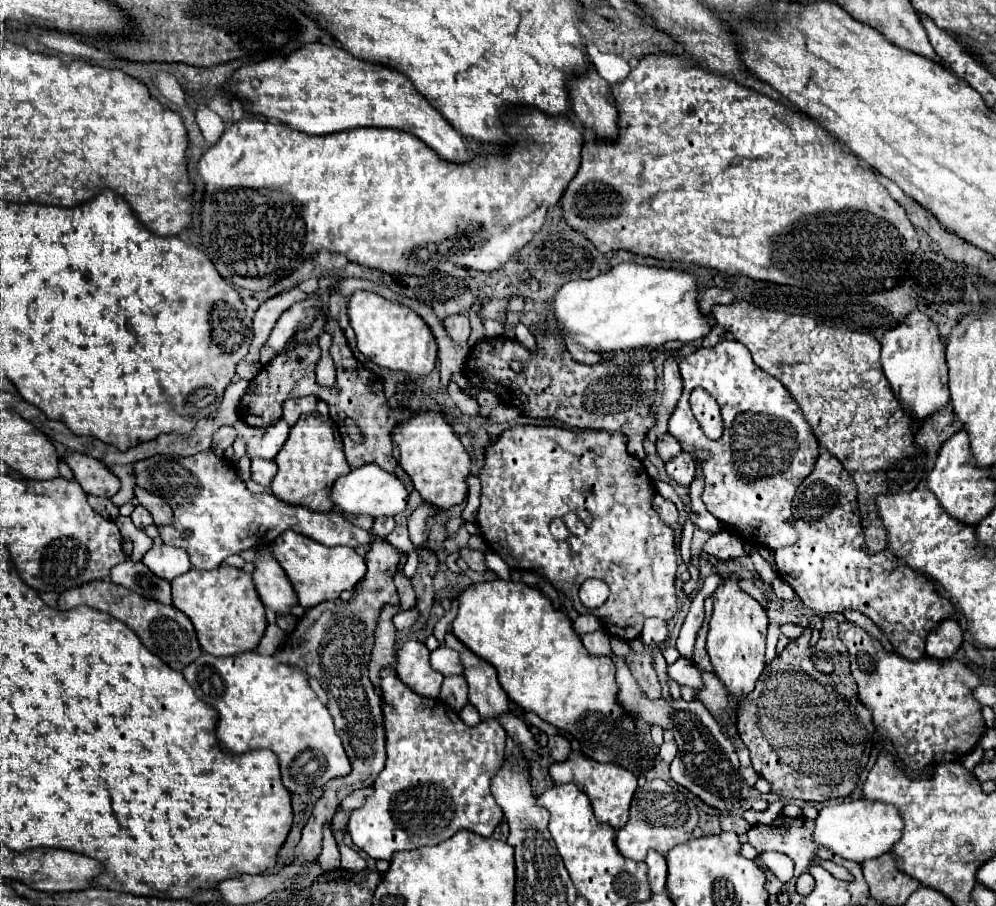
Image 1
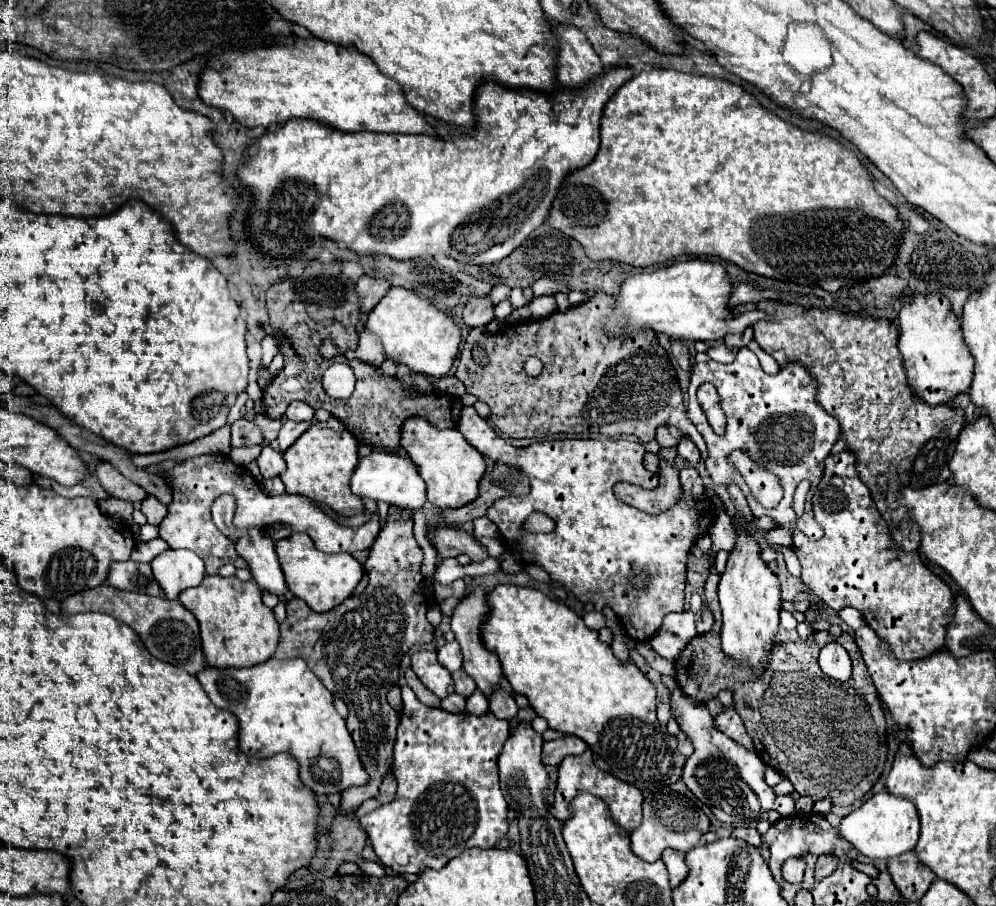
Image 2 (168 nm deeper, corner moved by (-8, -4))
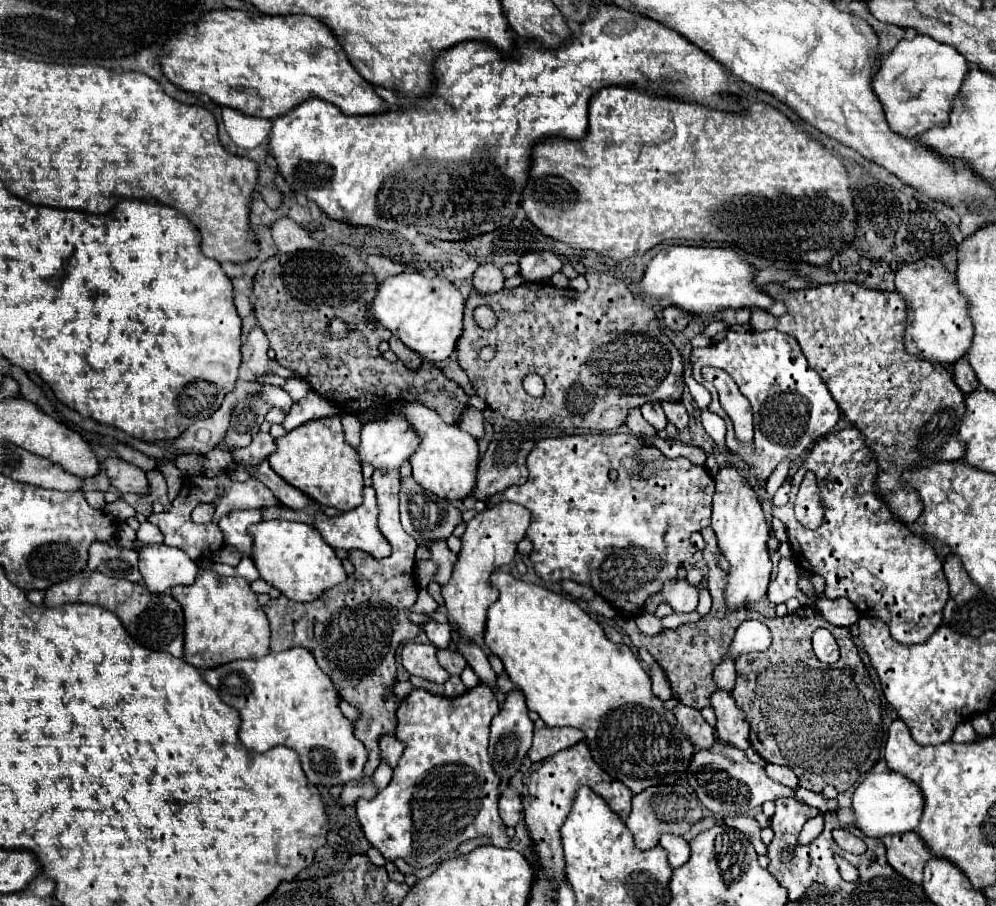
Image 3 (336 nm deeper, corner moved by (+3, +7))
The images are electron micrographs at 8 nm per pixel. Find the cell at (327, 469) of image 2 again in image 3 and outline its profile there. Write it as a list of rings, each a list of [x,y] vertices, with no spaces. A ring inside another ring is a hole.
[[[339,415],[313,419],[301,427],[275,439],[277,451],[269,455],[273,471],[283,477],[289,485],[301,489],[317,503],[335,507],[339,511],[349,511],[361,505],[363,499],[363,475],[361,463],[357,463],[357,453],[343,439],[343,429]]]

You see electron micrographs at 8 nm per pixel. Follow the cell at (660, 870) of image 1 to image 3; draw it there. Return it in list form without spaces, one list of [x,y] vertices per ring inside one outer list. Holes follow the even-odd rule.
[[[663,835],[659,845],[667,851],[667,859],[669,859],[669,865],[673,869],[677,869],[677,867],[681,867],[683,863],[689,861],[689,843],[683,837]]]

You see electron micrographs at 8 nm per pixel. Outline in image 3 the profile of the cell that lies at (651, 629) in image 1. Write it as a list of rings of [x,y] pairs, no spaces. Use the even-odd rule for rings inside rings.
[[[681,577],[673,583],[667,583],[665,591],[661,591],[661,595],[651,597],[647,601],[647,609],[655,611],[661,601],[667,601],[673,607],[673,611],[677,611],[677,613],[689,613],[689,611],[695,611],[695,607],[697,607],[699,591],[697,591],[697,587],[687,585],[687,581]]]

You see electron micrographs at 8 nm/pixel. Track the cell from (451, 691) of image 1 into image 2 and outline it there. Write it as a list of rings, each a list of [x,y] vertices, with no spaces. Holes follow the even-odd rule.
[[[458,670],[452,674],[452,680],[456,684],[456,692],[462,696],[470,696],[476,690],[476,682],[472,682],[472,678],[468,674],[464,674],[464,670]]]

